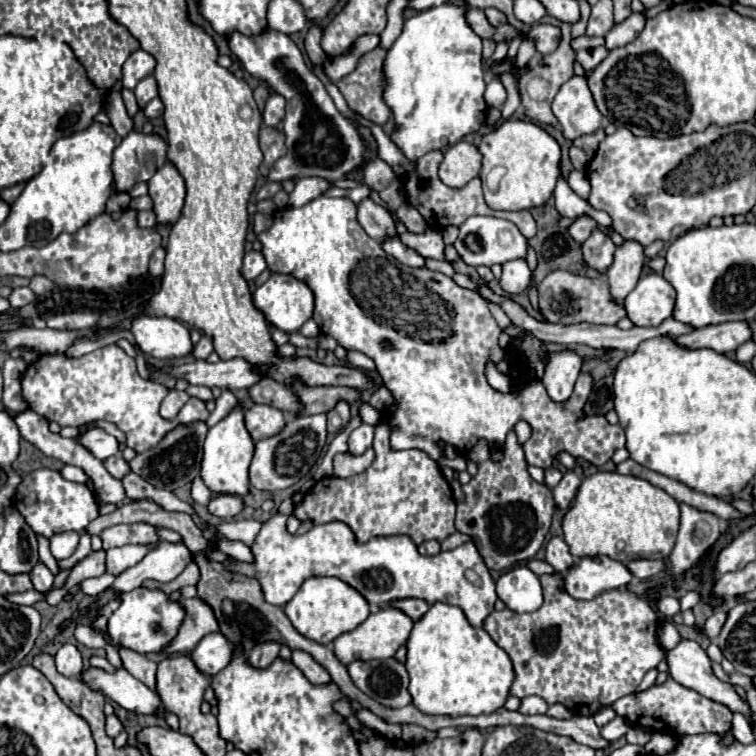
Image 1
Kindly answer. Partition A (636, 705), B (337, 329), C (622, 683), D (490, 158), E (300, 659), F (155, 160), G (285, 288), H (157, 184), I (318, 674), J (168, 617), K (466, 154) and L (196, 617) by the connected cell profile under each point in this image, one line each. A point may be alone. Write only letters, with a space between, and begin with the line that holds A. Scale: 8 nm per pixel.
A
B
C
D
E I
F
G
H
J
K
L

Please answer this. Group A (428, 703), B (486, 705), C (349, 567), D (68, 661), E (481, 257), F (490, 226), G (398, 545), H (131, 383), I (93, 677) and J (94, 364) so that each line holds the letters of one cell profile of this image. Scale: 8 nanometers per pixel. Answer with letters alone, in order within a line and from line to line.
A B
C G
D
E F
H J
I

